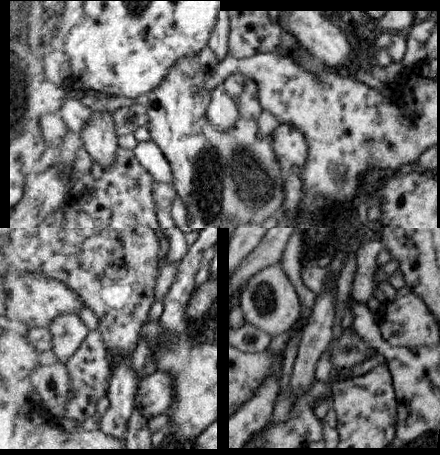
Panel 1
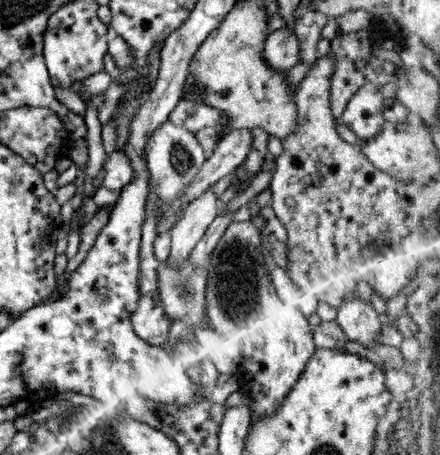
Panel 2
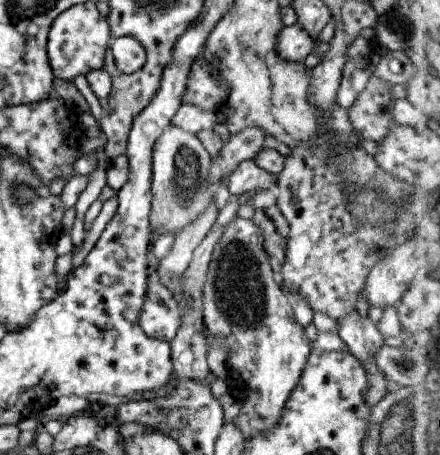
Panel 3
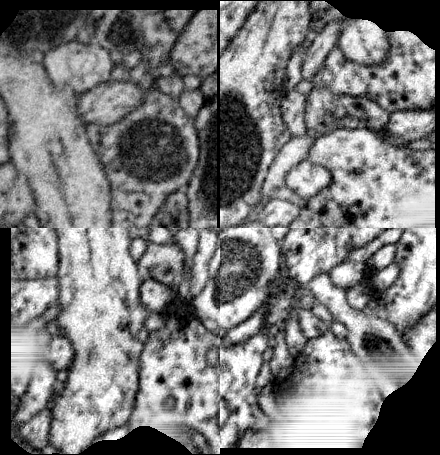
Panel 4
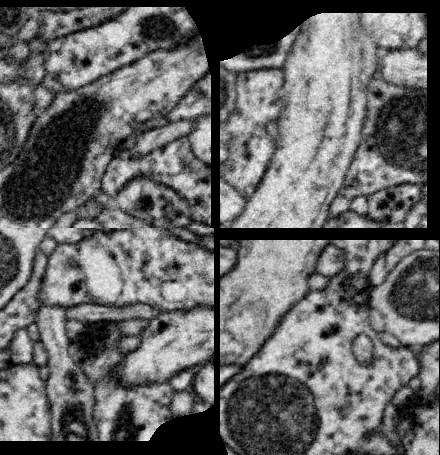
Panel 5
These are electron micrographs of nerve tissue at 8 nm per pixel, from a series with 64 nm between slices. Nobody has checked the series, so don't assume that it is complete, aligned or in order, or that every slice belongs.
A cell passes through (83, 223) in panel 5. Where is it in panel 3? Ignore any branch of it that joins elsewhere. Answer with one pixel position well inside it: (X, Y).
(160, 317)

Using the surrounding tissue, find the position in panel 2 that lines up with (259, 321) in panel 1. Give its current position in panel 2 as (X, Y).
(182, 130)

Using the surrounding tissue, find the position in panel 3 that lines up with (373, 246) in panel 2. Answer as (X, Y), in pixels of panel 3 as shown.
(377, 243)

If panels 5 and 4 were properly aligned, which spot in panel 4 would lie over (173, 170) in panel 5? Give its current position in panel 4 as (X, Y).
(341, 82)

